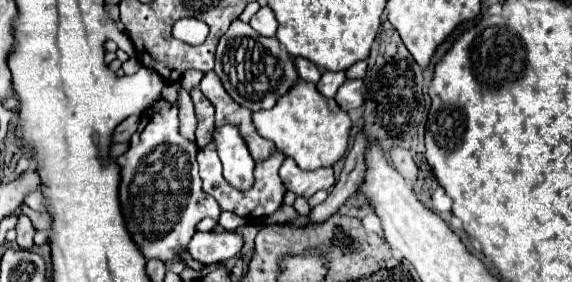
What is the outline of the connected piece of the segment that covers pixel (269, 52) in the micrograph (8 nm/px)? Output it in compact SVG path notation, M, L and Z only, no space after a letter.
M234 20L228 32L220 38L216 48L216 76L222 80L226 92L240 104L250 110L272 108L276 98L286 94L298 80L292 58L276 38L264 38L252 30L250 24Z

